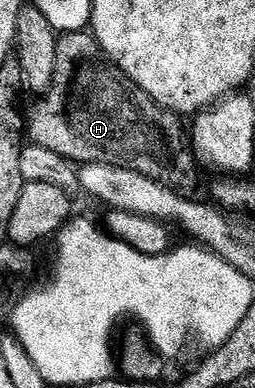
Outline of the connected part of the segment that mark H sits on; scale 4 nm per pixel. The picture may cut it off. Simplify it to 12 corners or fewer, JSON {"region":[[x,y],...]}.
{"region":[[93,34],[59,38],[33,146],[179,193],[200,167]]}

